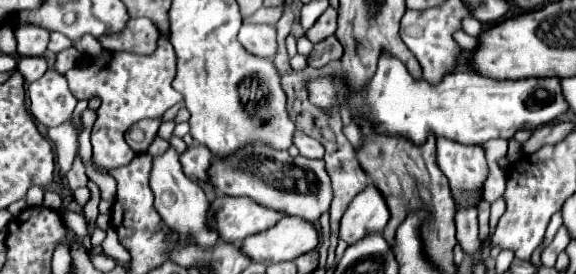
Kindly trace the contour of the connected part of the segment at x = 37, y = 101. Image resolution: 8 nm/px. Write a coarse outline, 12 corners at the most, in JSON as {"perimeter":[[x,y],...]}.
{"perimeter":[[47,69],[29,85],[31,115],[45,127],[71,119],[77,99]]}

